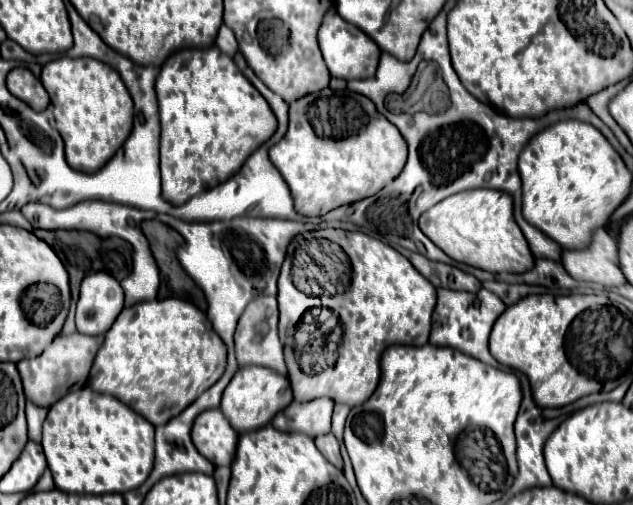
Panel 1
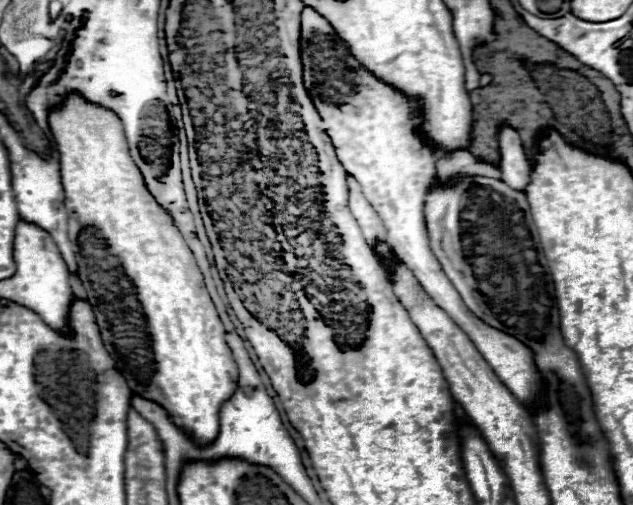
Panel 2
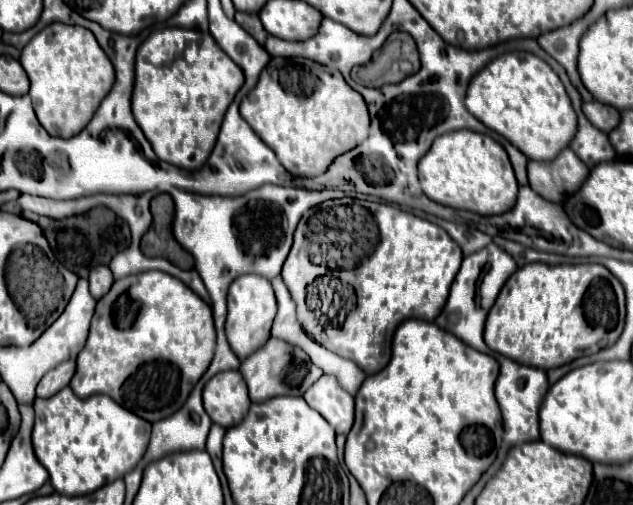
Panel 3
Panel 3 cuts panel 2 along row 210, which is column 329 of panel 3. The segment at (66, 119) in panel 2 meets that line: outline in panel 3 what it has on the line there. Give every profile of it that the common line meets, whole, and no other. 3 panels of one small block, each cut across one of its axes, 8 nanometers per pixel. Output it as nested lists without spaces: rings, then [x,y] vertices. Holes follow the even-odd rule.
[[[272,58],[270,64],[262,70],[256,88],[242,100],[240,114],[262,138],[262,142],[274,150],[280,164],[292,176],[324,174],[330,162],[362,144],[370,132],[370,116],[364,98],[346,84],[346,80],[336,68],[316,64],[308,58]]]

